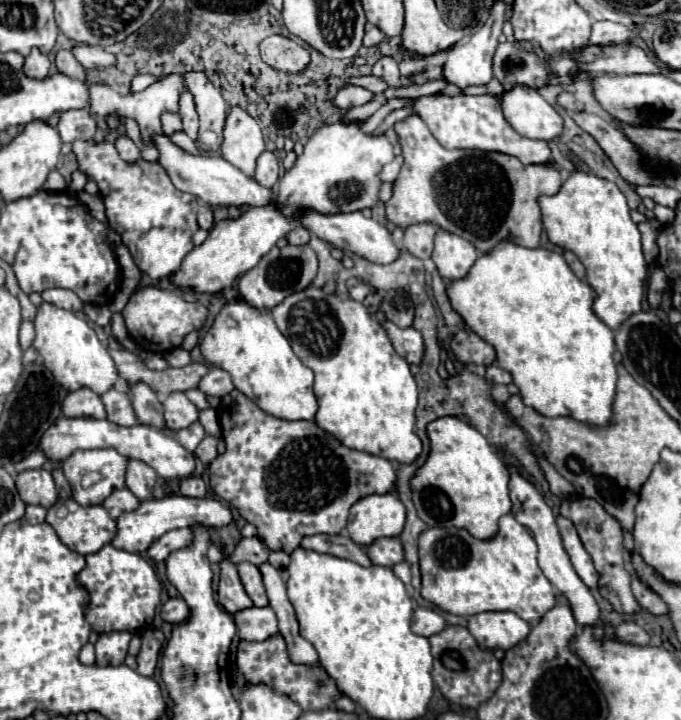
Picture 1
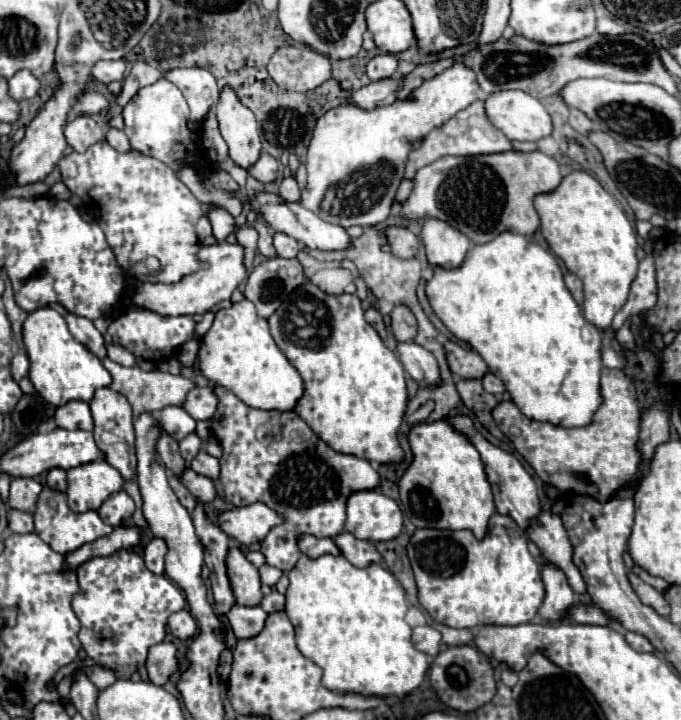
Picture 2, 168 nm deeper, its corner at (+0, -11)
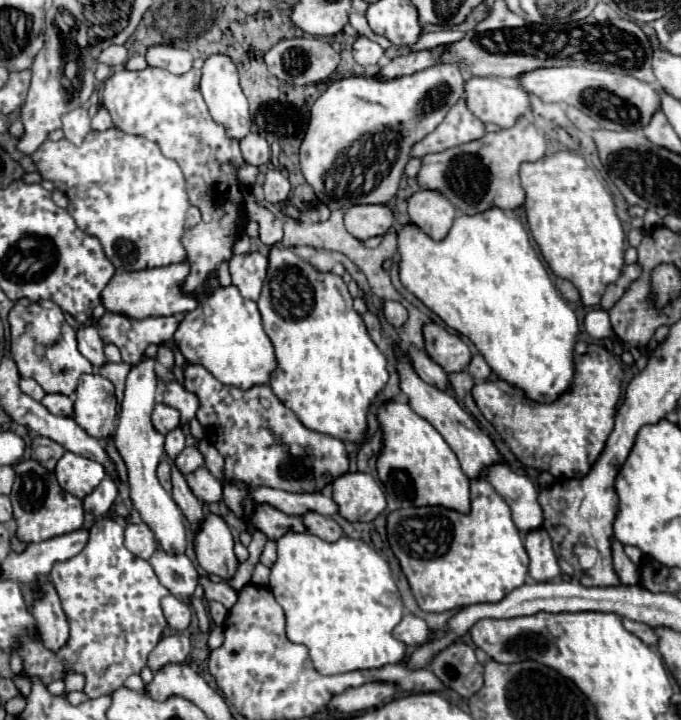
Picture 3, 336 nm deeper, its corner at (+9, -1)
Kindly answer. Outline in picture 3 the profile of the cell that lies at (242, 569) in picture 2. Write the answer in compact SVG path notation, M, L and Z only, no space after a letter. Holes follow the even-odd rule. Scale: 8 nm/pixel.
M209 513L207 521L203 521L203 529L199 529L199 537L195 537L199 565L207 573L229 581L239 569L239 559L233 551L233 545L235 541L225 521Z

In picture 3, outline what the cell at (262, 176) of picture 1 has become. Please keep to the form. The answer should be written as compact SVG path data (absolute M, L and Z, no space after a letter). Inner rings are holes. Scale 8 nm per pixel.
M249 133L239 143L241 143L241 151L243 151L245 163L255 165L255 167L261 167L261 165L269 163L269 159L271 159L271 147L269 147L269 143L261 135Z

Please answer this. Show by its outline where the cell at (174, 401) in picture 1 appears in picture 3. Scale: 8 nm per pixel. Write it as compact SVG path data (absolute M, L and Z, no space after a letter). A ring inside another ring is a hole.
M157 403L153 409L153 425L161 435L167 435L169 431L177 429L181 421L181 413L175 407L169 407L165 403Z

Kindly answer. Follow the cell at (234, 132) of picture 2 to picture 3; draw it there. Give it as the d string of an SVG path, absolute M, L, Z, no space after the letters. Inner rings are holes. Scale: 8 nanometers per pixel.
M211 55L205 65L203 65L203 77L201 77L201 95L209 107L211 117L221 123L227 129L227 137L231 139L243 139L251 131L251 115L249 115L249 105L247 99L239 87L239 77L237 69L231 63L227 55Z

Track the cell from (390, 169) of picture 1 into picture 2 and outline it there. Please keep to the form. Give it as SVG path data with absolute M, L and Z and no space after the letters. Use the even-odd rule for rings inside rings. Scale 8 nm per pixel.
M474 101L468 109L464 111L458 111L448 123L444 123L442 127L434 129L424 141L422 145L410 153L408 157L408 163L406 163L406 173L404 177L406 179L414 179L416 171L440 157L446 157L446 155L486 155L486 153L502 153L502 151L510 151L512 145L508 141L508 137L498 131L490 119L486 117L484 113L484 101Z

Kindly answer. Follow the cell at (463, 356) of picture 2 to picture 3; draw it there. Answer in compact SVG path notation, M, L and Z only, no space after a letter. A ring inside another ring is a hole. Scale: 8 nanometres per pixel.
M427 323L423 327L425 335L425 351L429 357L439 363L447 373L463 371L471 361L469 347L461 341L461 337L447 333L437 323Z

